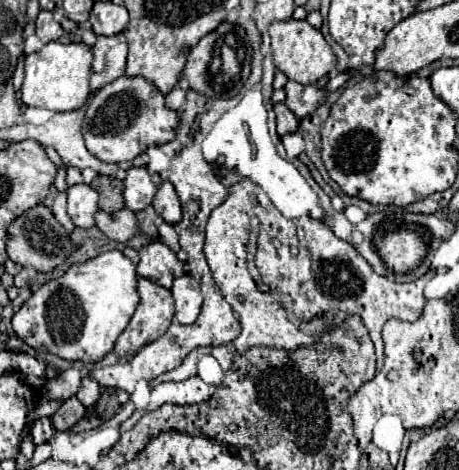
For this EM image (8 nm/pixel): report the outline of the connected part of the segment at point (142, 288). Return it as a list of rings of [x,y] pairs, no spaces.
[[[139,278],[139,294],[141,302],[113,348],[123,358],[137,354],[145,344],[163,336],[173,320],[173,296],[167,288]]]

